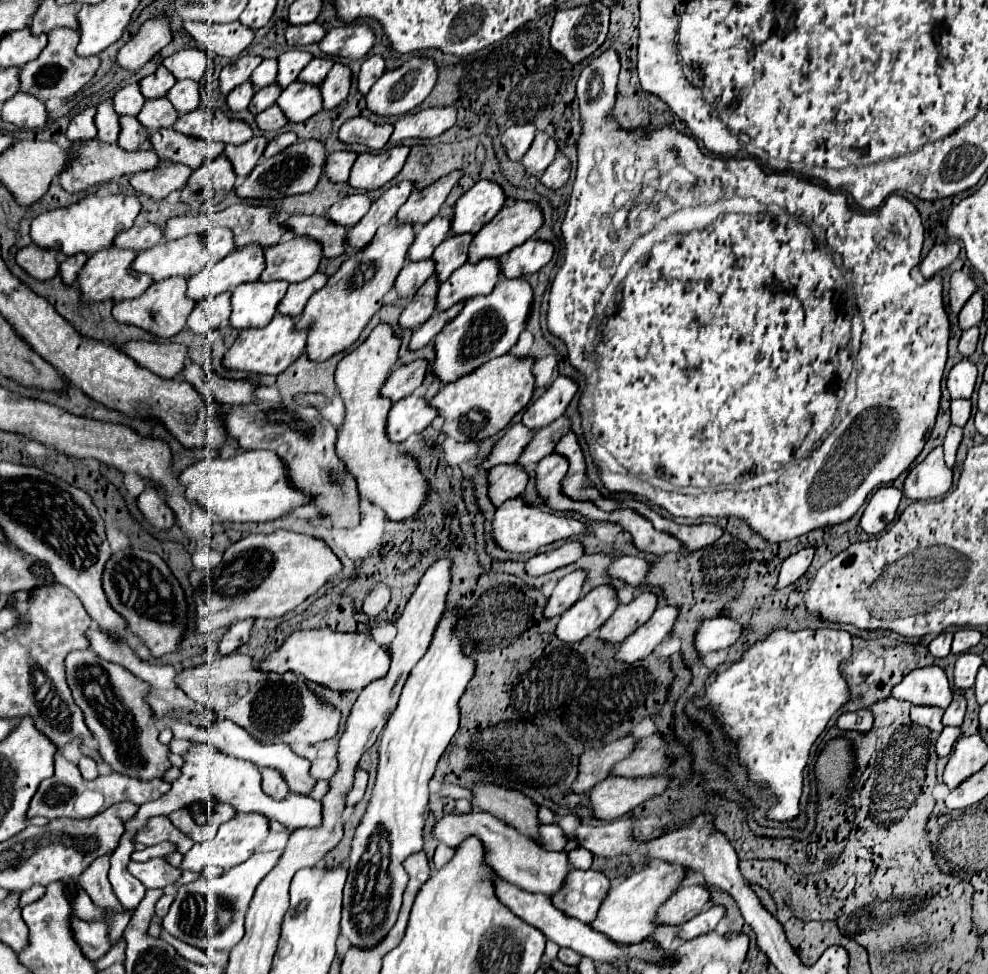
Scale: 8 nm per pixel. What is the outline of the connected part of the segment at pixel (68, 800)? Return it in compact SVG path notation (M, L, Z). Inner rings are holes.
M56 752L54 756L54 776L46 778L38 792L34 794L30 808L28 808L28 818L32 816L44 816L48 820L52 818L60 818L66 816L71 819L91 818L96 814L106 810L108 806L116 804L116 802L134 802L138 806L150 802L150 800L158 800L164 792L170 790L170 784L162 778L158 780L138 780L138 778L130 778L130 776L122 776L118 772L112 772L108 776L100 776L92 782L86 782L80 776L80 770L76 764L68 762L60 752Z

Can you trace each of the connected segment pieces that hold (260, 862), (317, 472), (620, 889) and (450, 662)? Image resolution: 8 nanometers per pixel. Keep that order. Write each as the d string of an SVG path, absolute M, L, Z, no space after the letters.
M266 852L250 856L246 862L224 872L220 878L184 884L178 888L178 896L170 906L170 912L162 920L162 926L178 940L196 946L204 952L228 952L244 936L244 914L256 892L260 880L276 866L282 852Z
M252 402L242 406L222 406L222 418L228 438L234 438L240 450L274 450L288 466L290 484L294 484L294 488L302 488L302 492L312 498L310 504L316 506L322 516L330 518L332 528L354 528L356 524L360 524L362 500L358 496L354 476L346 472L346 466L334 450L334 426L326 418L322 418L316 408L294 404L294 408L290 410L280 402Z
M654 862L652 866L642 868L640 872L632 874L606 894L606 900L602 900L598 916L594 918L594 922L590 922L590 926L596 932L602 932L608 940L614 940L614 944L636 944L644 940L656 928L654 926L656 910L680 886L680 882L684 880L684 872L686 872L684 866L670 862Z
M450 610L442 616L434 640L424 654L424 658L416 664L416 668L408 674L408 680L402 688L398 708L392 712L382 738L380 738L380 764L378 764L378 776L376 784L370 796L370 802L366 806L366 812L356 828L352 848L348 854L348 880L344 886L344 902L342 902L342 922L340 922L340 934L350 940L356 948L374 948L378 942L388 936L390 928L396 924L400 906L402 906L402 894L408 884L408 874L402 866L402 862L424 848L424 814L428 808L428 782L434 774L434 768L450 744L452 736L458 730L458 700L466 690L466 684L474 676L474 660L470 660L462 652L462 642L454 638L454 624L458 620L458 612Z

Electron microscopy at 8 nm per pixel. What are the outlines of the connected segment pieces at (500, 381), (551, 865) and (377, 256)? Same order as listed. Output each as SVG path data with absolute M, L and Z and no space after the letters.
M510 354L498 356L468 376L446 384L432 400L430 406L444 418L440 432L456 442L476 442L498 434L510 424L510 420L524 410L534 394L532 358L514 358Z
M472 812L472 814L464 814L464 816L448 814L436 822L434 836L440 842L448 844L450 848L458 848L458 844L466 836L478 836L478 840L482 840L482 846L486 848L486 854L488 854L486 864L490 864L490 868L494 868L494 872L502 880L516 884L518 888L522 888L526 892L542 892L546 896L554 894L556 890L562 888L562 884L570 872L568 858L564 852L542 850L530 838L522 836L520 832L514 832L514 828L510 828L506 822L494 818L488 812Z
M396 218L378 228L374 240L360 252L352 254L340 270L326 282L322 290L318 290L306 304L300 320L296 320L298 330L308 330L306 340L306 356L312 362L324 362L330 356L344 352L352 346L370 318L384 304L384 296L392 290L394 280L402 266L406 264L406 252L414 242L412 224L398 224Z

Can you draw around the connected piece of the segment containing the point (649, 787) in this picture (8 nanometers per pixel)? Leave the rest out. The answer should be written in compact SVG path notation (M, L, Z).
M610 776L588 792L588 808L592 810L594 818L610 822L632 812L648 798L660 794L666 788L666 784L666 776L648 776L636 780Z

